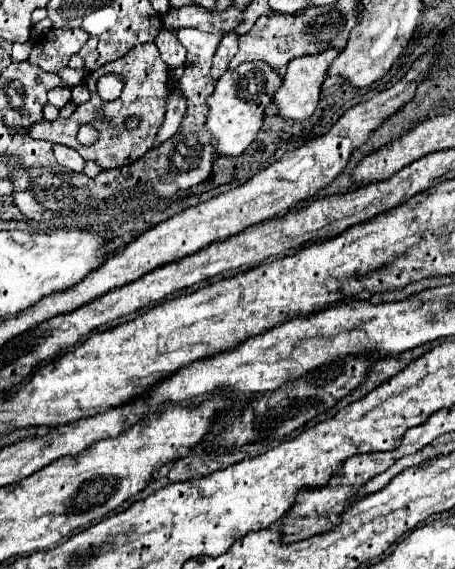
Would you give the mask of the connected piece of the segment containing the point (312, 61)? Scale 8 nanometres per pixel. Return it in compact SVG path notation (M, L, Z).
M327 48L325 52L299 56L299 58L293 58L289 62L287 74L283 78L283 84L273 96L273 100L279 106L279 114L283 118L287 118L287 120L305 120L305 118L309 118L315 112L317 102L319 102L319 94L321 94L321 84L323 84L323 80L327 76L327 68L337 58L337 54L339 54L339 50Z

